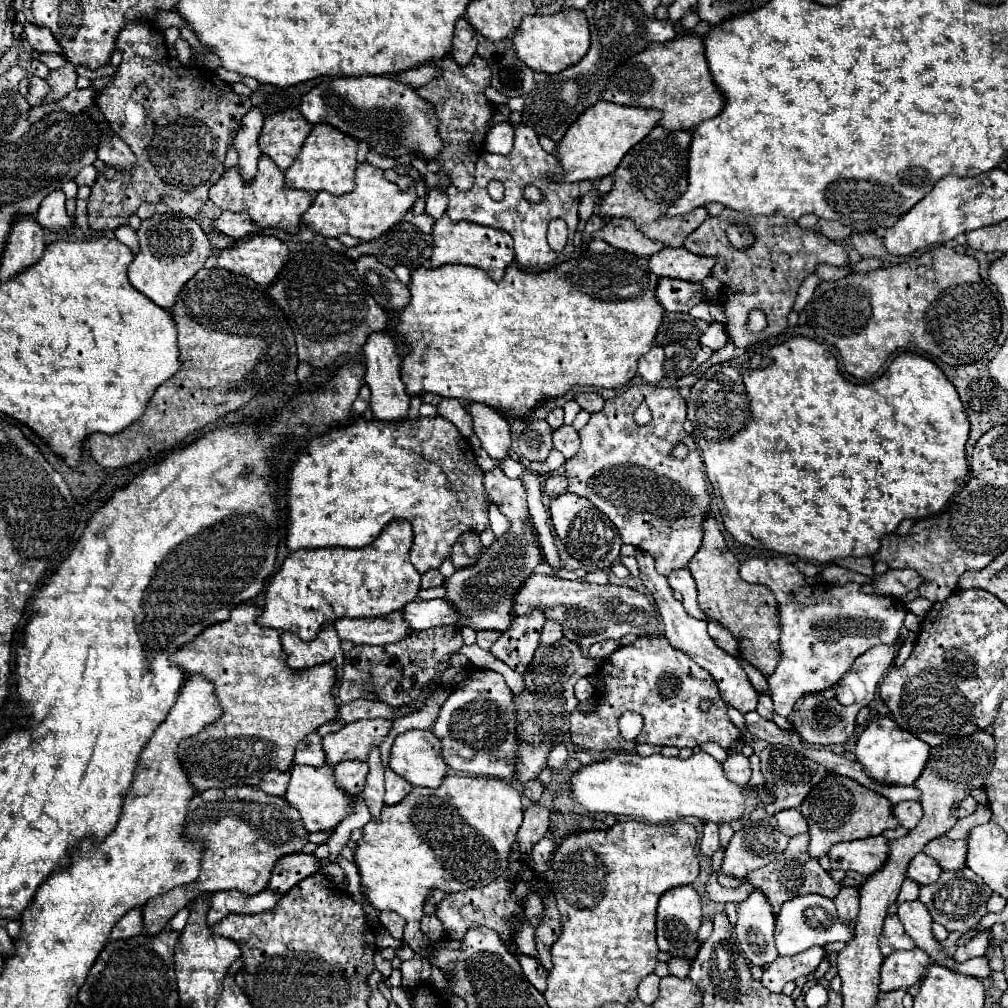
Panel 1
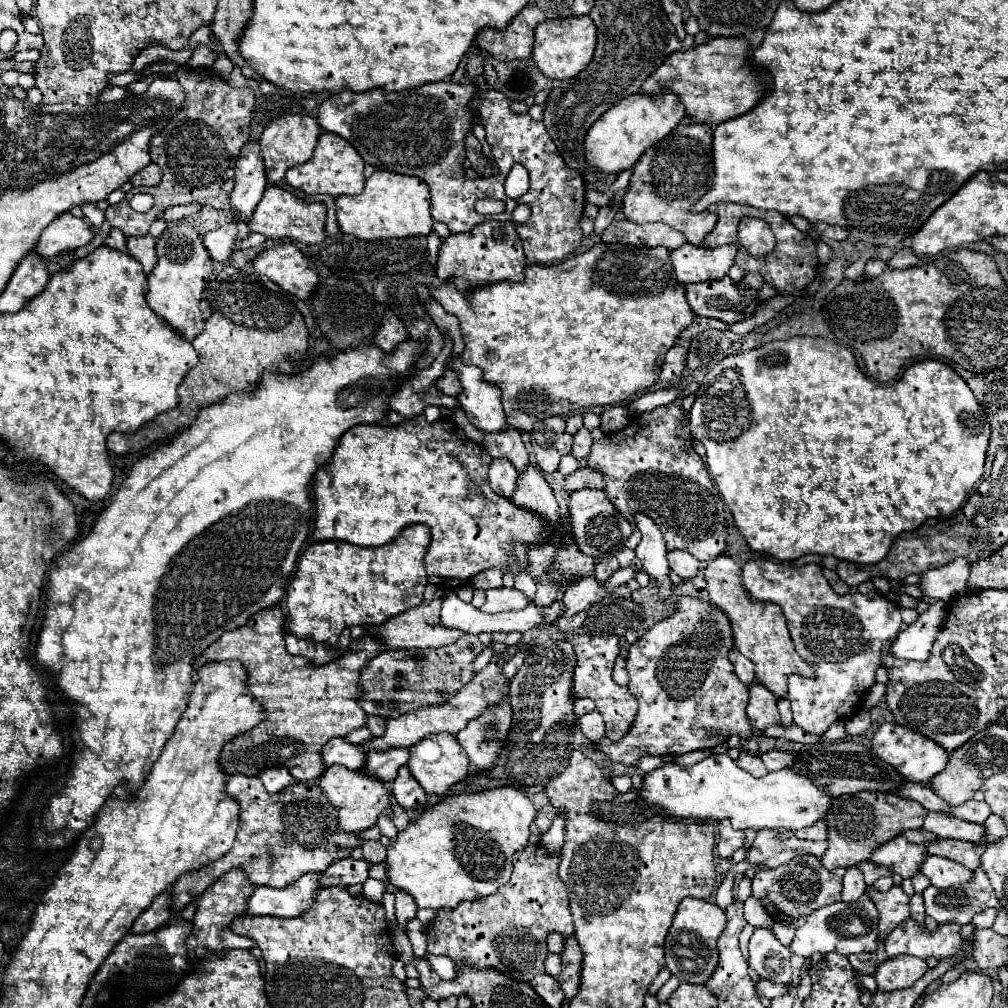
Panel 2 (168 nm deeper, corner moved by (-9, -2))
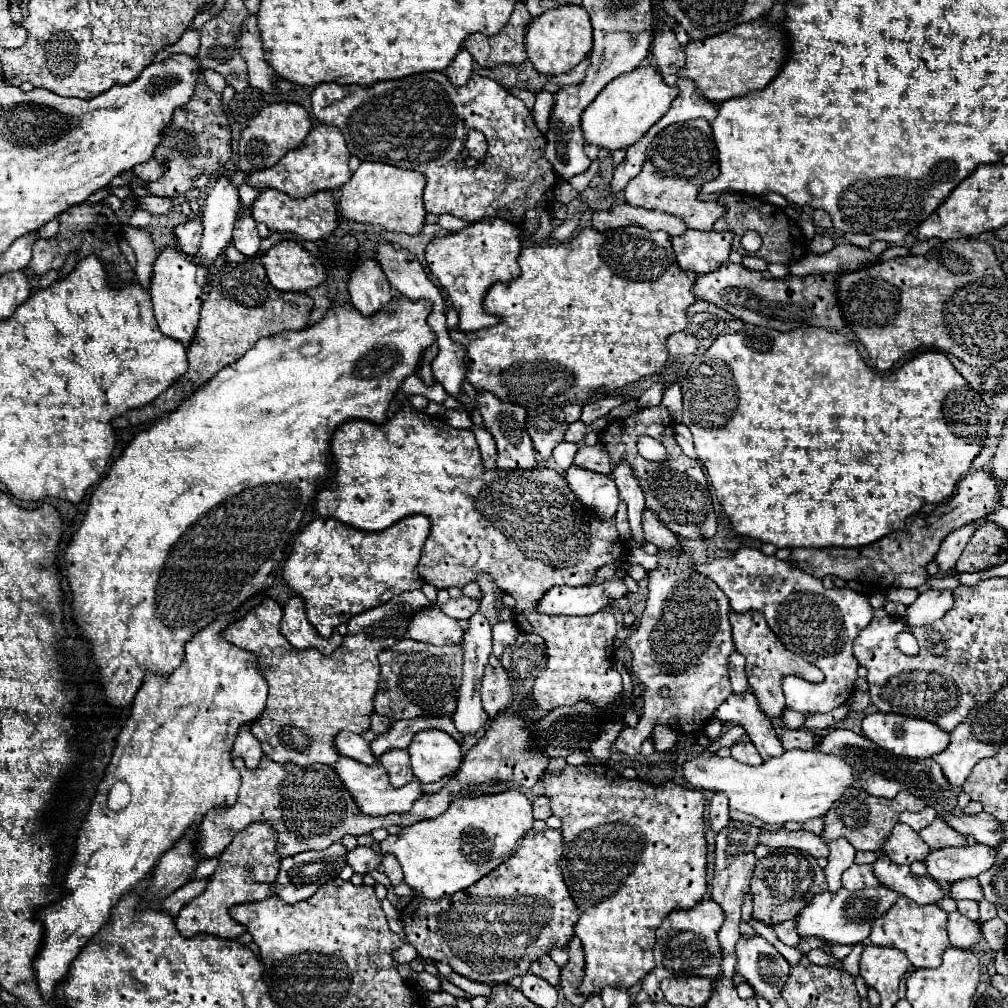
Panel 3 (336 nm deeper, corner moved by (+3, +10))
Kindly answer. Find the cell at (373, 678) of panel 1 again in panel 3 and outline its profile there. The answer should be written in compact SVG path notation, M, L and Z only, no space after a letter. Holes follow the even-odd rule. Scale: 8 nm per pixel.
M402 638L392 648L378 654L380 660L380 682L374 696L374 712L390 720L416 718L416 716L440 716L456 710L456 698L462 682L462 644L446 644L436 656L428 658L424 652L426 644ZM440 660L440 662L426 662Z

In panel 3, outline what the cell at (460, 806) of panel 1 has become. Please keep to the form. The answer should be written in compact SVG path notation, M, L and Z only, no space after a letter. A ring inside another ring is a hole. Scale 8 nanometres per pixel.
M508 788L498 794L482 794L482 796L454 796L450 802L450 808L430 820L420 820L412 826L402 828L398 834L388 836L380 842L382 854L392 854L402 866L404 882L418 894L422 894L428 900L440 900L444 896L452 896L460 890L466 890L474 882L478 882L482 876L492 872L496 866L500 866L508 856L516 852L518 842L532 830L532 804L526 798L524 792L516 788Z

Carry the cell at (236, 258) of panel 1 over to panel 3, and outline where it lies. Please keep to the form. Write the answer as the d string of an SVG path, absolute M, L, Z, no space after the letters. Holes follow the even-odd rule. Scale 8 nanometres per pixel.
M292 240L274 244L260 258L272 286L286 292L306 292L324 282L324 266Z

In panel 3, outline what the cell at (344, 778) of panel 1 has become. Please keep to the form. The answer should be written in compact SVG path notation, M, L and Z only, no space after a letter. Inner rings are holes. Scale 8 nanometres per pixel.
M420 716L420 718L410 718L410 720L392 720L390 728L384 734L378 734L376 740L370 742L370 750L376 756L376 760L380 760L380 756L388 750L394 748L408 748L412 736L420 730L428 730L428 728L438 728L448 732L452 738L456 738L458 742L462 742L460 734L456 732L452 718L450 716Z

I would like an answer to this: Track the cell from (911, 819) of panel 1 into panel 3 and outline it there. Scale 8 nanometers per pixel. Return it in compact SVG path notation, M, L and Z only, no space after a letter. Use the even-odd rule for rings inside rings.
M944 812L940 816L956 832L960 832L964 836L974 836L976 842L980 842L980 844L996 846L1002 840L1002 834L998 830L1000 822L994 816L988 816L986 812L980 812L980 814L974 814L974 816L968 816L968 814L954 816L950 812Z

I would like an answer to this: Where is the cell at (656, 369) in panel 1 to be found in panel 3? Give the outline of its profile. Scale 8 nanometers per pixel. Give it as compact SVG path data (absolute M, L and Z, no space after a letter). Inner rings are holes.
M676 332L666 340L666 348L670 356L688 356L698 348L698 340L688 332Z

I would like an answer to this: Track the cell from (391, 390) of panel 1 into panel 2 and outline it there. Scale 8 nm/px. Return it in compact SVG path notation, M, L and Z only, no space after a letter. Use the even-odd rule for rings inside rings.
M384 310L382 316L382 326L378 328L374 342L384 350L384 352L392 352L400 342L404 342L408 338L408 332L404 328L404 324L400 324L398 316L394 312Z

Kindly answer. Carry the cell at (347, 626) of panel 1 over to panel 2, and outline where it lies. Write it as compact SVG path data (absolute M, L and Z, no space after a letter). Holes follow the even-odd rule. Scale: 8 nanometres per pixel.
M432 600L432 602L422 602L418 604L416 608L404 612L404 614L398 614L394 618L390 618L388 622L384 622L382 626L378 628L370 628L368 632L372 636L380 636L384 640L384 644L392 650L398 650L398 648L440 648L440 646L448 646L448 644L454 644L460 636L464 636L460 630L454 630L454 628L444 628L440 624L440 604L442 600Z

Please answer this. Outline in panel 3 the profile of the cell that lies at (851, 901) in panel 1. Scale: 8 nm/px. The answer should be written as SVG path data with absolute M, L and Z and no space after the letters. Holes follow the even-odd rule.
M836 840L836 844L830 844L828 866L824 868L830 892L834 892L842 886L840 878L842 878L844 870L854 864L854 854L856 854L856 850L848 844L848 840Z

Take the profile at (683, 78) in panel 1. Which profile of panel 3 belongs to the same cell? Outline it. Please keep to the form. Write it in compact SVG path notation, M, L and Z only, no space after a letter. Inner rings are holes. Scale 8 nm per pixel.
M758 18L754 22L738 24L730 32L692 40L684 46L684 52L686 64L678 70L678 76L694 80L696 90L708 102L722 104L730 98L746 96L768 86L786 58L786 36L780 26L768 26L764 18Z

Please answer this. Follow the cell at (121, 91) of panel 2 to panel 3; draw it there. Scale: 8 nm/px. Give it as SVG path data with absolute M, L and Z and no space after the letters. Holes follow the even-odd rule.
M188 28L181 38L174 45L161 50L154 58L154 62L161 62L169 57L171 54L186 53L195 56L200 47L200 32Z

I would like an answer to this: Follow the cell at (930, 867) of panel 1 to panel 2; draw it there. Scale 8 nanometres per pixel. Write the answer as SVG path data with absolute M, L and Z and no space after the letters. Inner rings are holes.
M928 856L926 862L922 864L920 872L928 876L932 886L944 890L944 888L954 888L960 884L966 884L968 880L974 878L974 872L968 870L966 866L960 866L954 860L940 858L940 856Z

